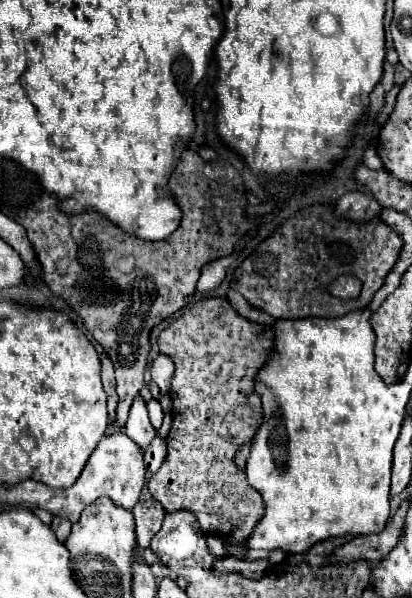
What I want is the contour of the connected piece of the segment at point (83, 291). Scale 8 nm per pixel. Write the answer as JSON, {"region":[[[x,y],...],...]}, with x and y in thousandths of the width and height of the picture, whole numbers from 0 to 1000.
{"region":[[[449,251],[434,264],[425,288],[410,298],[410,314],[420,321],[425,338],[439,344],[444,365],[434,381],[400,401],[352,405],[323,391],[303,391],[294,381],[274,378],[260,365],[235,358],[235,351],[206,351],[192,361],[177,358],[158,365],[158,355],[148,355],[143,348],[143,331],[119,321],[109,321],[80,344],[61,351],[61,361],[41,368],[66,385],[66,398],[100,441],[104,472],[124,482],[129,492],[153,498],[197,528],[206,548],[250,579],[279,612],[289,662],[279,699],[284,712],[303,712],[318,672],[328,659],[347,649],[347,622],[362,609],[367,548],[459,508],[459,498],[473,492],[473,475],[483,468],[488,448],[502,438],[561,425],[575,398],[609,378],[609,371],[595,365],[595,321],[604,318],[604,308],[614,308],[614,291],[580,264],[570,264],[570,281],[517,281],[517,274],[488,268],[478,254],[459,261],[459,251]]]}

